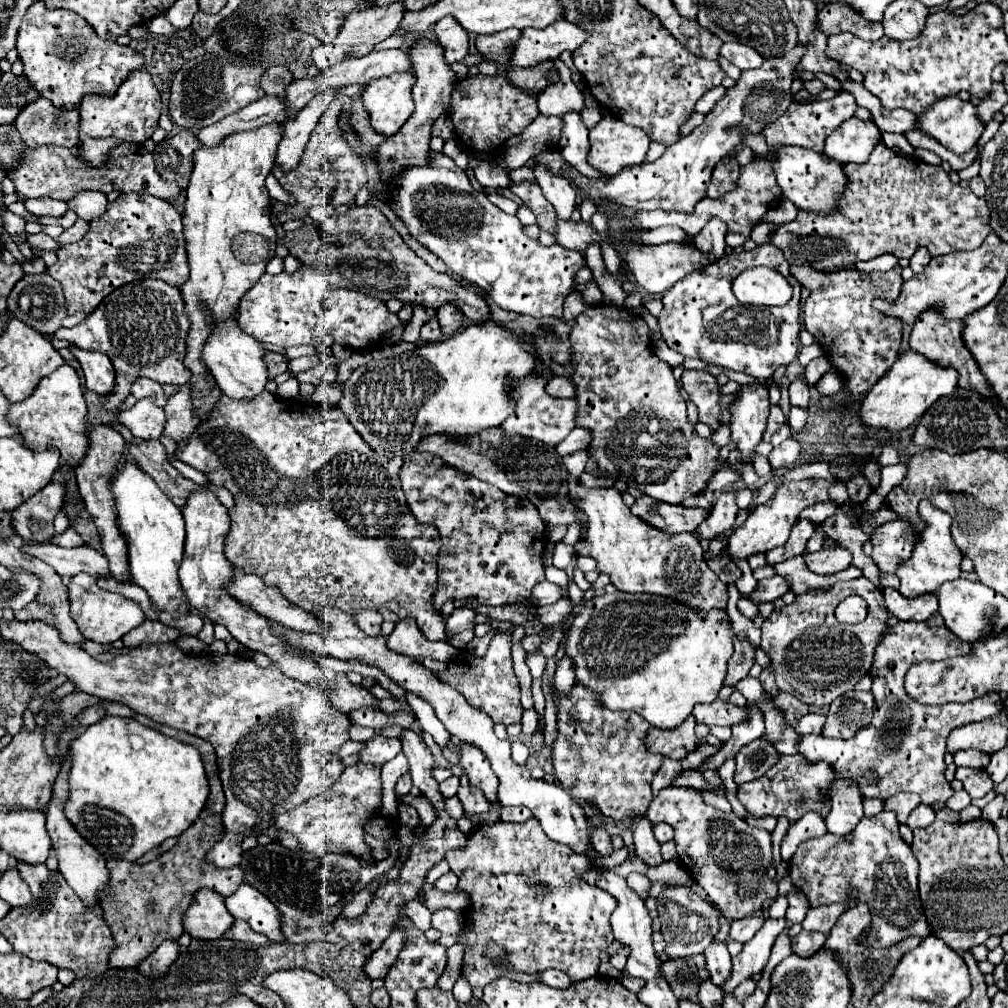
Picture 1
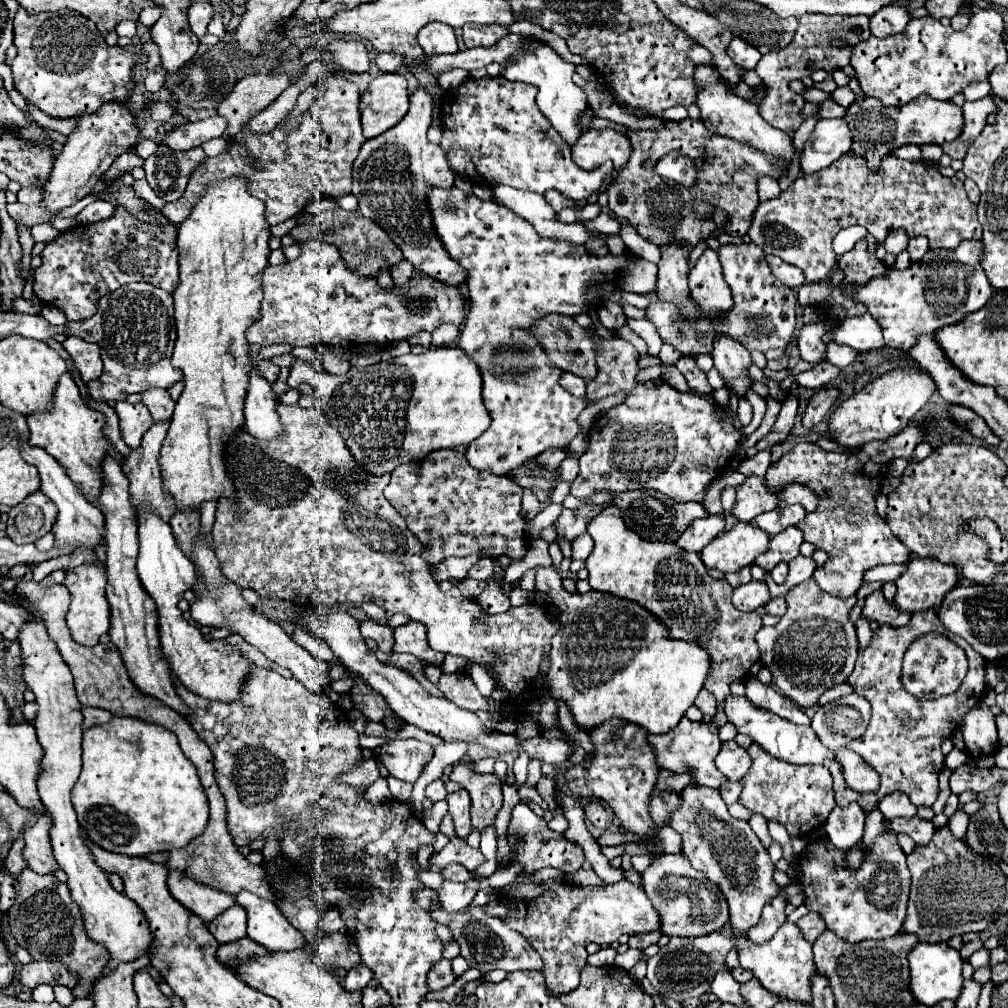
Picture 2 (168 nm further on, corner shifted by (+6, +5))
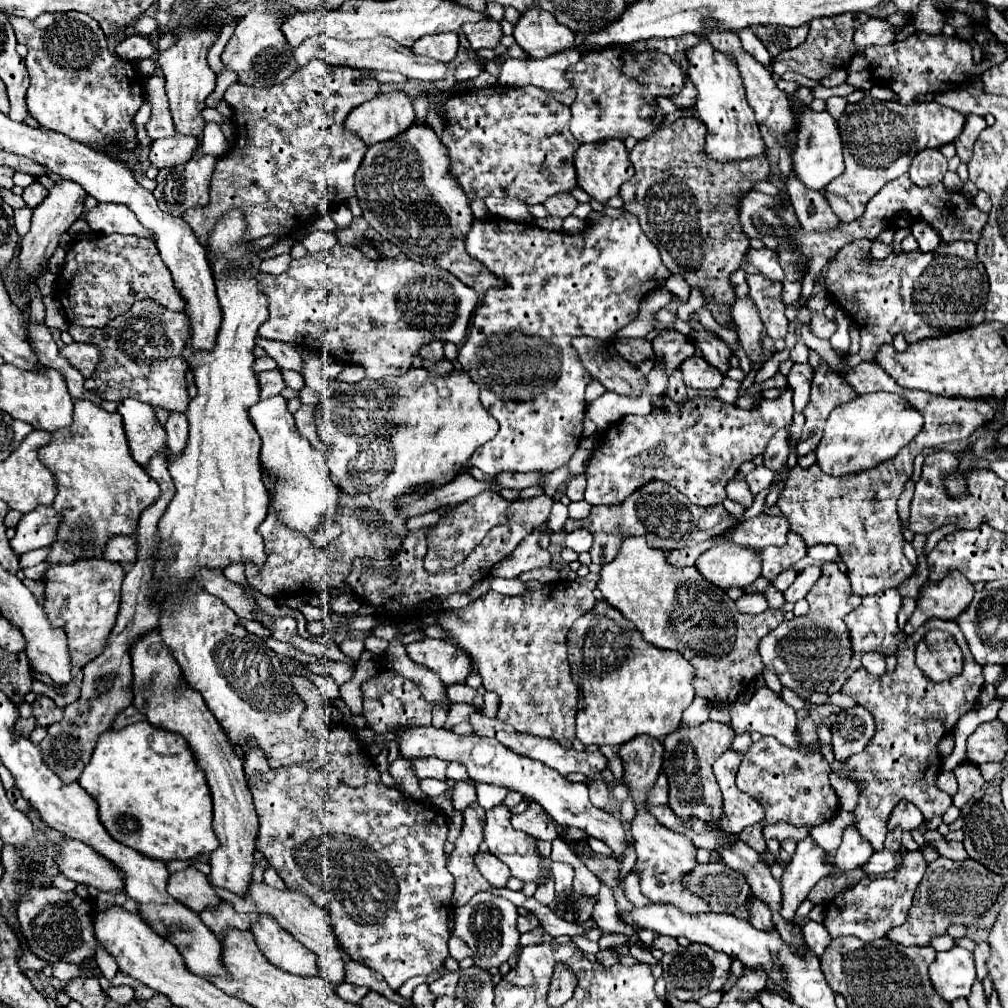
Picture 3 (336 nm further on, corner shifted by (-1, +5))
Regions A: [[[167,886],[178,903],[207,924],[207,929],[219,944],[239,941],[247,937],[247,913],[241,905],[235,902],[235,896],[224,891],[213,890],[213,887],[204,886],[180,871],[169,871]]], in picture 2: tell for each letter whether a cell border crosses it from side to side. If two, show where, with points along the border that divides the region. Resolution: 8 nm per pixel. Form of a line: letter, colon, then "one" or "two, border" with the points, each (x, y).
A: two, border (235, 902), (221, 913), (207, 924)

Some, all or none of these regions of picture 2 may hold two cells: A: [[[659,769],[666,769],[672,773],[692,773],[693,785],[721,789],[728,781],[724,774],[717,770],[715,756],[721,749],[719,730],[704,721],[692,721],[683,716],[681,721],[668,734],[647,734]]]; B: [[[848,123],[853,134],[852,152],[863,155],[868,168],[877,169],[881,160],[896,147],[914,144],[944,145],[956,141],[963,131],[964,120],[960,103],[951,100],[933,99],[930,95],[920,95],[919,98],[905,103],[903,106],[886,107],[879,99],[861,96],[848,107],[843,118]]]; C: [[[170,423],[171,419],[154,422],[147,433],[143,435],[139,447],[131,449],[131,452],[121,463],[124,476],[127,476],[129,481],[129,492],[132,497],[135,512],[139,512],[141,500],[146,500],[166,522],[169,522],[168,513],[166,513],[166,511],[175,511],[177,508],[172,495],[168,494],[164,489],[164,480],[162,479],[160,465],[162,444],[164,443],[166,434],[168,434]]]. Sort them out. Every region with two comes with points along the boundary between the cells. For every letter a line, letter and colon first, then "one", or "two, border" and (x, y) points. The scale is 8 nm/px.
A: one
B: one
C: one

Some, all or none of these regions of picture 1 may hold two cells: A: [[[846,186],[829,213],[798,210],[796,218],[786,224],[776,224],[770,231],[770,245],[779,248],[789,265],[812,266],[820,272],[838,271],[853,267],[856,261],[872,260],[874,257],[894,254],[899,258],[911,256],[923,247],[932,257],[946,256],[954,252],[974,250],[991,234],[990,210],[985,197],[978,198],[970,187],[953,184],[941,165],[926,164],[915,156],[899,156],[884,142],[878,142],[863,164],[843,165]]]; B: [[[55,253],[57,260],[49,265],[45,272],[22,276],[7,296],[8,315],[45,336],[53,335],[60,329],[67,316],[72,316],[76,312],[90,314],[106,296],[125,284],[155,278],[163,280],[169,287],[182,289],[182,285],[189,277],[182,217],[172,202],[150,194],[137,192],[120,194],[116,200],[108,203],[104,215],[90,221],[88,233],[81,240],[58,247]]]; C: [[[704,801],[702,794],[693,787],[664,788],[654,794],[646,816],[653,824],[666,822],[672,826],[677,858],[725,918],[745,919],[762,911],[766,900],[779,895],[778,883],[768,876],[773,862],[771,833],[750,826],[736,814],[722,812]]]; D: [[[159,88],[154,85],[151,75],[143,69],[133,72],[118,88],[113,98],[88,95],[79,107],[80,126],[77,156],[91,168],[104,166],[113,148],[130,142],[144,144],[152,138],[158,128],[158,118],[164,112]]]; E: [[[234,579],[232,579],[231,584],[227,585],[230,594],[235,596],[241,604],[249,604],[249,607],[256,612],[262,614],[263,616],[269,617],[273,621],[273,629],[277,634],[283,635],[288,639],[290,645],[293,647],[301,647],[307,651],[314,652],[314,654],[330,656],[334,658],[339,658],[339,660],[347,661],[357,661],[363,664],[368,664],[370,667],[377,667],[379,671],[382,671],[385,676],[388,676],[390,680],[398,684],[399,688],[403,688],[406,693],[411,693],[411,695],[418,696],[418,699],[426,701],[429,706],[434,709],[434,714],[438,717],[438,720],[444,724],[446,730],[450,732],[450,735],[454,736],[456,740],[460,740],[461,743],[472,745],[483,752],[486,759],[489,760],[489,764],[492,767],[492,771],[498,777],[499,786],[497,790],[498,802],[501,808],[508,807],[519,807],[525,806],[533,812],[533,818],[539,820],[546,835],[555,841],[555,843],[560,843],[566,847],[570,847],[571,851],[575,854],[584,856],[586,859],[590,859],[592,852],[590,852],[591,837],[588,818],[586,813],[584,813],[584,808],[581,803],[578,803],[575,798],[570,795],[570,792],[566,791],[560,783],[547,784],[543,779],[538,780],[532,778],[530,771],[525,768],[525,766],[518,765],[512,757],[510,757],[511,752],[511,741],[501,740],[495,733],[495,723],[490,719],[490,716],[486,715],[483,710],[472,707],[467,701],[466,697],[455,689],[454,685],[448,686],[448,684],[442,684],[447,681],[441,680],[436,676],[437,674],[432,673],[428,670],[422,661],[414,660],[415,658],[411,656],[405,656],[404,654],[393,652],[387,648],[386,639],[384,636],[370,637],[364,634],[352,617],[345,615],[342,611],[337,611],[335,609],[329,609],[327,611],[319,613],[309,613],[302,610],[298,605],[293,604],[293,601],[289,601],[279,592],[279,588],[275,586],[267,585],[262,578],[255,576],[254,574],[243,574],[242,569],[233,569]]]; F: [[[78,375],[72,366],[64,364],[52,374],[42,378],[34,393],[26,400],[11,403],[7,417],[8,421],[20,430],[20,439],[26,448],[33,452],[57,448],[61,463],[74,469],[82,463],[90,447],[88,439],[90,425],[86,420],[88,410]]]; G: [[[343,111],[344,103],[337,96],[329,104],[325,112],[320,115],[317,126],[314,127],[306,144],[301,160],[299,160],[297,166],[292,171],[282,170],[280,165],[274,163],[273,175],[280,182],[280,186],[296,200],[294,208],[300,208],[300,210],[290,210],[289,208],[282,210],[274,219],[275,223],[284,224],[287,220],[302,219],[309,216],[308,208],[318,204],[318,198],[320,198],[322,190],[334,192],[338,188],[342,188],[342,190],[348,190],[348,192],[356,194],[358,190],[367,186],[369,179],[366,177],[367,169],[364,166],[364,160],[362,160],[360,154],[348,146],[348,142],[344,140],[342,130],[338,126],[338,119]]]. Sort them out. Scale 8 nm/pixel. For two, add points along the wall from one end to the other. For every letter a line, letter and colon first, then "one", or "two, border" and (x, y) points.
A: one
B: two, border (45, 272), (60, 285), (64, 301), (63, 305), (67, 315)
C: one
D: one
E: two, border (312, 615), (327, 626), (324, 635), (308, 634), (273, 621)
F: one
G: one

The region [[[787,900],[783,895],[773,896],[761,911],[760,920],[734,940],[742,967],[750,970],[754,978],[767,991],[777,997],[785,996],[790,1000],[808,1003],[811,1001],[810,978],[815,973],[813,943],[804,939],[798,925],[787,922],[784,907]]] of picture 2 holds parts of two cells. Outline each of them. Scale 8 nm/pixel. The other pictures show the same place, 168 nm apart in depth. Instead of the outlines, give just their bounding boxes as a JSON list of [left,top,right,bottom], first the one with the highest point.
[[745,895,787,945],[734,922,817,1003]]

